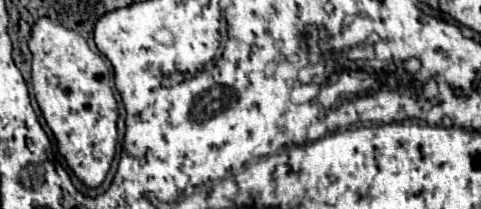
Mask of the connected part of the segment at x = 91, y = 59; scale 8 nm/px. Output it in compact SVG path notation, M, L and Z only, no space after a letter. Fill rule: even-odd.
M50 17L36 19L30 29L28 49L32 53L34 95L46 125L56 137L58 153L88 189L100 187L110 171L118 139L118 103L112 93L106 63L90 51L80 33Z

